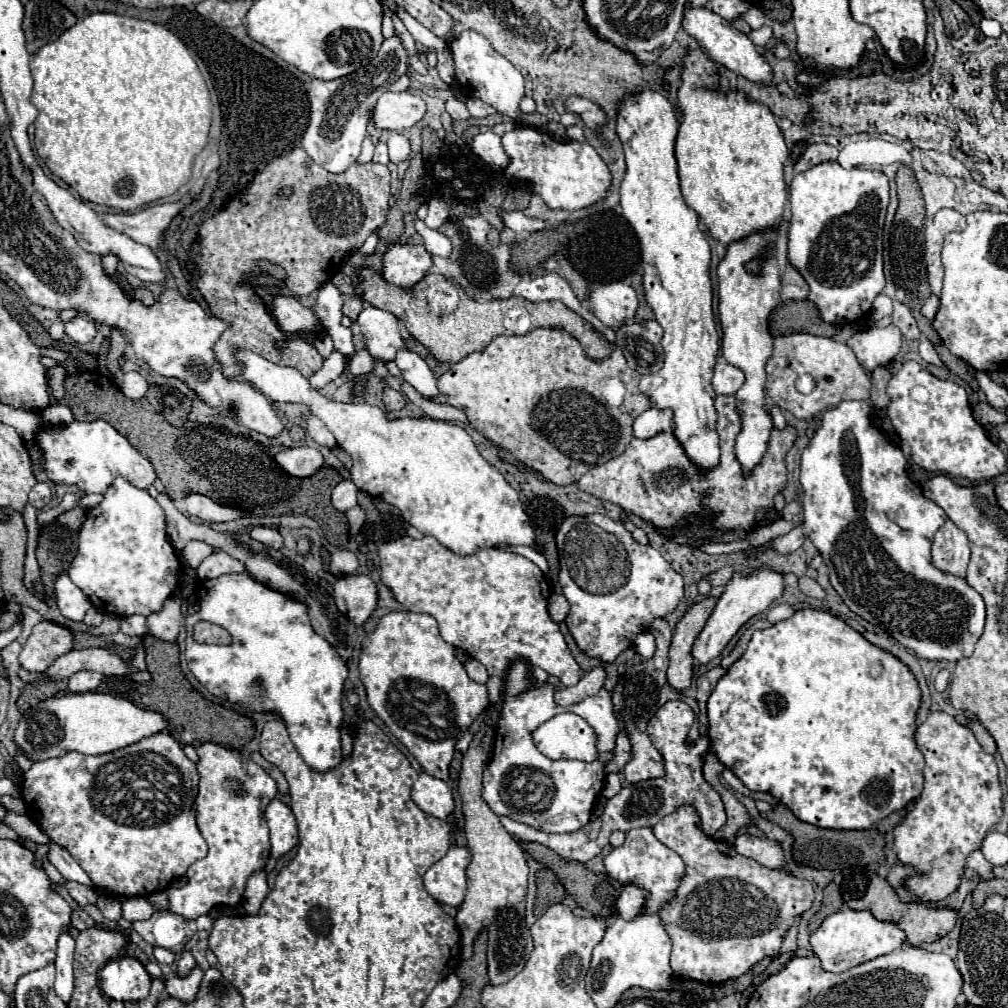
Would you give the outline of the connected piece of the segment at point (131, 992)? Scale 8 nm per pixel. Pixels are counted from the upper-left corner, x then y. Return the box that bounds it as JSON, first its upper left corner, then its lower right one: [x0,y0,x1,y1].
[99,956,151,1002]

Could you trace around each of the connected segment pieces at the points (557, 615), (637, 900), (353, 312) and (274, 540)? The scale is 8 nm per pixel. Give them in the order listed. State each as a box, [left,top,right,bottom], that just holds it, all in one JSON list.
[[549,594,569,622],[615,882,647,920],[343,296,363,322],[251,526,283,550]]

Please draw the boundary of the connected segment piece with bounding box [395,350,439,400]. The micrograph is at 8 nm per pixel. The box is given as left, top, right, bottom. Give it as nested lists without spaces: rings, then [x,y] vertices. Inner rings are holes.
[[[401,350],[395,358],[395,364],[399,366],[403,378],[427,400],[435,400],[439,396],[439,388],[437,388],[437,378],[435,374],[429,370],[429,366],[425,364],[425,360],[411,352],[411,350]]]

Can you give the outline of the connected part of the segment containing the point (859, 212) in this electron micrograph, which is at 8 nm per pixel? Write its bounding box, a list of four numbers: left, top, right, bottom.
[789,162,889,324]

